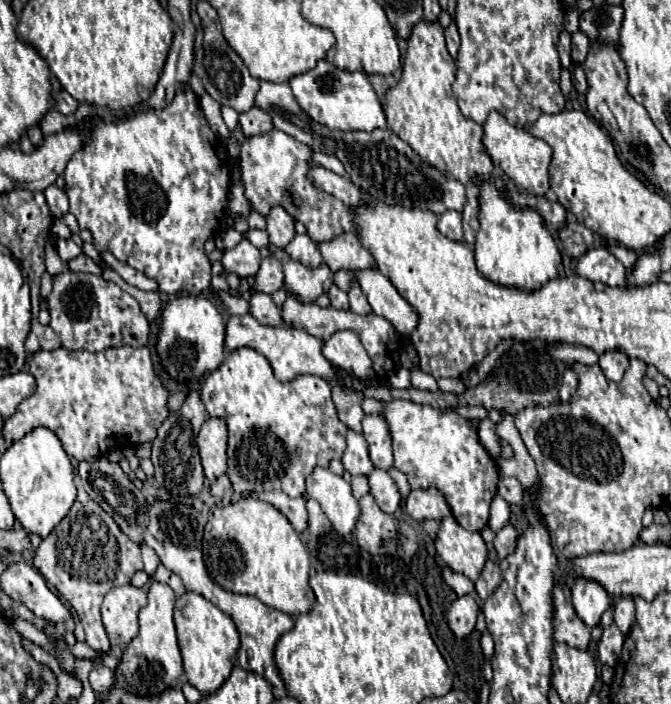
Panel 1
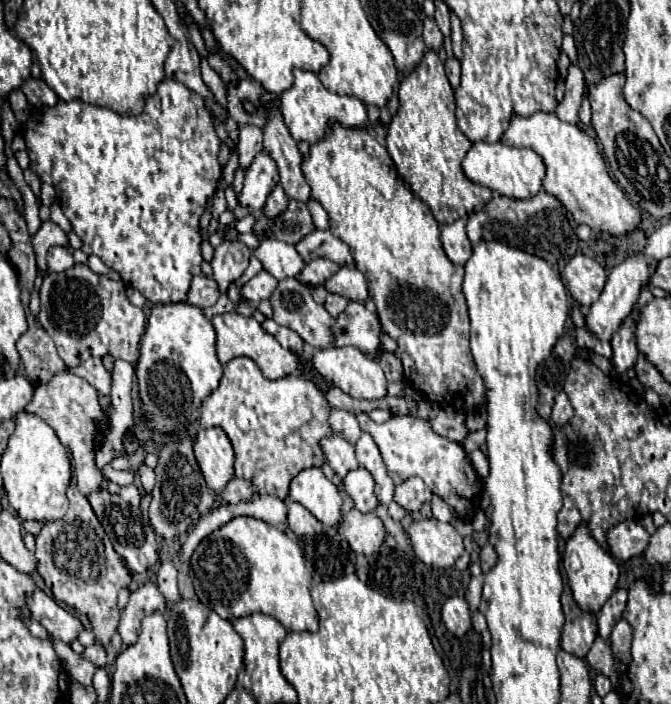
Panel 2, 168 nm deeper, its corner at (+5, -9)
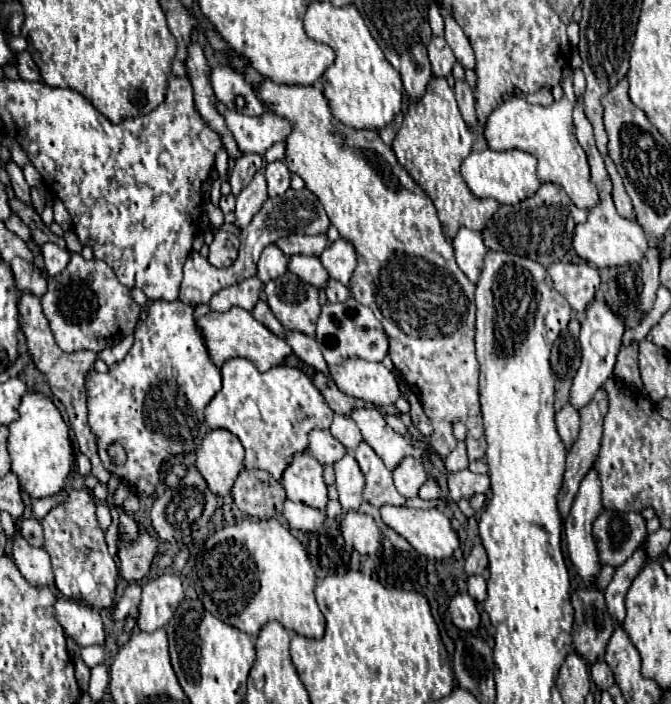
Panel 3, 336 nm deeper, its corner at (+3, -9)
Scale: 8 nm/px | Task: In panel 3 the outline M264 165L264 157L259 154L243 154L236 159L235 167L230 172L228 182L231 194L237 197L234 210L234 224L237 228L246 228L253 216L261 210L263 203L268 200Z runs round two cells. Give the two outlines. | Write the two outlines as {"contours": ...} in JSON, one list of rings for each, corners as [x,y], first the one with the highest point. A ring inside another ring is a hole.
{"contours":[[[[243,154],[236,159],[235,167],[230,172],[228,182],[231,186],[231,194],[238,196],[243,188],[246,188],[257,171],[263,170],[265,165],[264,157],[259,154]]],[[[257,171],[254,178],[236,196],[235,226],[243,229],[250,224],[250,220],[261,210],[263,203],[268,200],[267,184],[264,171]]]]}

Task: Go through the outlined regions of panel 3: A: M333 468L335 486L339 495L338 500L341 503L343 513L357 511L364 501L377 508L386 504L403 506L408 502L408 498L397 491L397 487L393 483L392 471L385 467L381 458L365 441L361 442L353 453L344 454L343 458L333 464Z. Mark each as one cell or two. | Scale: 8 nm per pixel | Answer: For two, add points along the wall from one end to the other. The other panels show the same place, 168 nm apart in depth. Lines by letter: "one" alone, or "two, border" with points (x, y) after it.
A: two, border (352, 453), (364, 479), (364, 486), (361, 492), (363, 501)

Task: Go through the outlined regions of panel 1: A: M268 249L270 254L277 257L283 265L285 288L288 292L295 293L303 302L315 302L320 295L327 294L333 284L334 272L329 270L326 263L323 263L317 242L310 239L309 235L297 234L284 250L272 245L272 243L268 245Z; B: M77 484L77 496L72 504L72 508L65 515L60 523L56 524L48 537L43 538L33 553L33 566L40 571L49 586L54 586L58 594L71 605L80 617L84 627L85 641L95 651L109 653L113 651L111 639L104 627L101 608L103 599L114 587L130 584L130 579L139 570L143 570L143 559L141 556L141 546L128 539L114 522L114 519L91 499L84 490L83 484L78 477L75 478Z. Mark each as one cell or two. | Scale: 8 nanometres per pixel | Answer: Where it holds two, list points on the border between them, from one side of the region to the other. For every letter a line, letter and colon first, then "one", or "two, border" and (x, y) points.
A: two, border (284, 250), (290, 258), (306, 266), (314, 267), (322, 262)
B: one

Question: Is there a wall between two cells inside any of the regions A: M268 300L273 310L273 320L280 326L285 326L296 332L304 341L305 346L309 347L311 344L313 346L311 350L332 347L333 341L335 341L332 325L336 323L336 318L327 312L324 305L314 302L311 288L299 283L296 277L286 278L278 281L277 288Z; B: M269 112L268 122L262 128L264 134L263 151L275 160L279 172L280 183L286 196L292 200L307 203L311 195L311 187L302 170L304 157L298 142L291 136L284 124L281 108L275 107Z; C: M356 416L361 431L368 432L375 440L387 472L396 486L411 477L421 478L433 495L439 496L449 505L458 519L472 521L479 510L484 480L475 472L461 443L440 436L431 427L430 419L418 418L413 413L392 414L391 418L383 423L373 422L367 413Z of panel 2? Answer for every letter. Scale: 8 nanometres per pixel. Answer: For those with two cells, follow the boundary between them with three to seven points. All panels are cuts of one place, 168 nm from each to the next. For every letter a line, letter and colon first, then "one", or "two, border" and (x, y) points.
A: one
B: one
C: one

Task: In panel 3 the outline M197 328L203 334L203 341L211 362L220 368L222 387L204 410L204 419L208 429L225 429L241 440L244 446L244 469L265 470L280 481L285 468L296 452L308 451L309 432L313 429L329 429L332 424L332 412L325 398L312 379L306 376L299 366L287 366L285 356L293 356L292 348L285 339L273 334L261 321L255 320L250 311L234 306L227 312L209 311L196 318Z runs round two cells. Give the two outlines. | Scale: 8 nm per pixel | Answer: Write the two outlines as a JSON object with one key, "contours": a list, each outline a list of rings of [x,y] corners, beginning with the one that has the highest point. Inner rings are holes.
{"contours":[[[[238,306],[230,308],[227,312],[209,311],[196,318],[196,324],[203,334],[211,362],[220,369],[230,358],[245,358],[252,362],[259,372],[268,372],[273,366],[287,362],[285,356],[293,356],[292,348],[285,339],[273,334],[261,321],[255,320],[250,311]]],[[[230,358],[221,366],[222,387],[204,410],[204,419],[208,429],[225,429],[241,440],[244,446],[244,469],[265,470],[280,481],[285,468],[296,452],[308,451],[309,432],[313,429],[329,429],[332,424],[332,412],[325,398],[312,379],[306,376],[299,366],[294,368],[284,362],[273,366],[268,372],[259,372],[252,362],[245,358]]]]}

